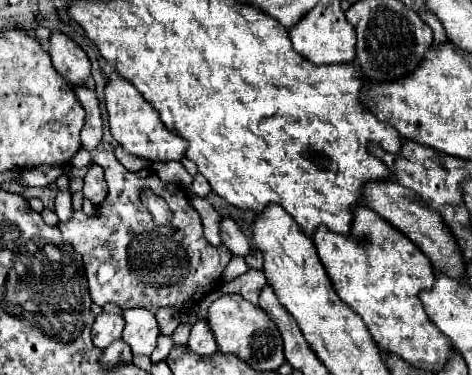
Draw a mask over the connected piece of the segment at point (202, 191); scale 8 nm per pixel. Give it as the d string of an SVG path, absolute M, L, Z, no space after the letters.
M198 173L198 175L194 175L194 181L192 181L192 185L188 187L188 193L192 193L192 195L198 195L198 197L208 197L210 195L210 185L206 183L206 179Z

